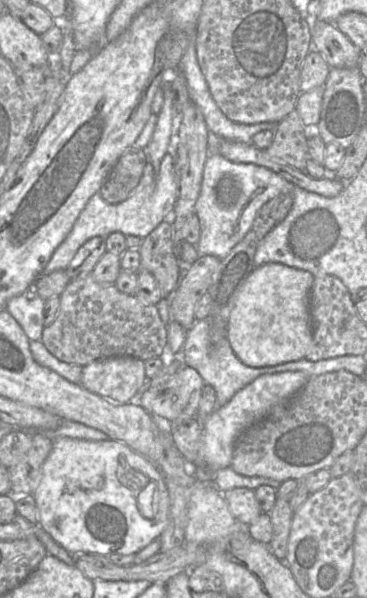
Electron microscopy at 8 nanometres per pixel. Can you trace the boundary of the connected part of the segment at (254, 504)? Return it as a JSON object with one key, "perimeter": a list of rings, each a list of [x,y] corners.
{"perimeter":[[[237,487],[221,493],[232,515],[244,525],[250,525],[262,513],[255,491],[252,489]]]}

